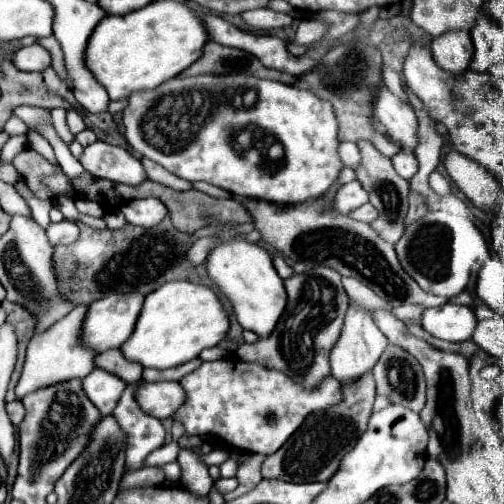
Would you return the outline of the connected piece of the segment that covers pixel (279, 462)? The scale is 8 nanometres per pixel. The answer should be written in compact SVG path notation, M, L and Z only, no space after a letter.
M367 373L355 383L343 385L343 401L323 413L313 413L305 423L287 439L287 443L263 463L265 479L281 479L289 483L311 483L311 481L329 481L337 471L341 457L355 445L357 437L367 429L375 401L375 381Z

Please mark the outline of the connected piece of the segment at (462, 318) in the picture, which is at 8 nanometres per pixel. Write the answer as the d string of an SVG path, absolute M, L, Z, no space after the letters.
M445 303L441 307L425 309L423 313L423 329L433 337L463 343L469 341L477 327L477 317L473 309L457 303Z

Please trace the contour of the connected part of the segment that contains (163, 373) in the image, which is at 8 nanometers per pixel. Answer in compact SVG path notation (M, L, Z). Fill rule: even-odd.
M191 359L191 361L177 365L177 367L171 367L171 369L145 369L143 379L145 381L179 381L187 373L195 371L201 363L203 363L201 359Z

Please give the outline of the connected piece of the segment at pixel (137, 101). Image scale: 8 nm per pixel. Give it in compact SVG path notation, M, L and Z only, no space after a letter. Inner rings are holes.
M197 75L197 77L173 77L155 87L153 91L137 91L129 97L129 105L123 111L125 137L129 145L143 157L163 165L173 175L185 181L207 181L229 193L253 199L265 199L271 203L293 205L307 199L321 197L337 179L343 169L339 159L339 123L335 109L329 101L319 99L311 91L297 89L285 83L253 79L253 75ZM227 89L253 89L255 103L243 109L235 109L227 101L219 101L213 109L213 115L205 119L203 125L203 107L207 91L223 99Z

